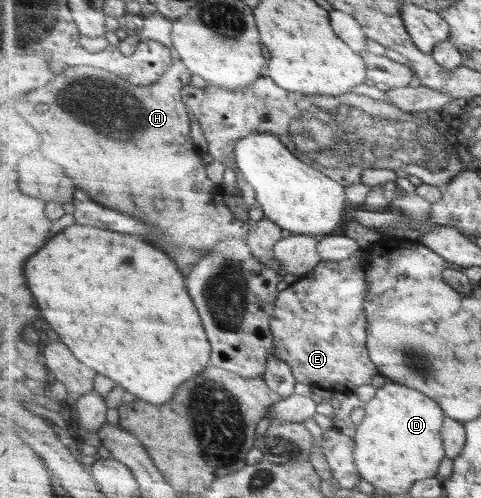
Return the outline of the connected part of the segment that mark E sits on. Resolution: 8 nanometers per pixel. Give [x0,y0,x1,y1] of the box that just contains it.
[272,253,382,396]

